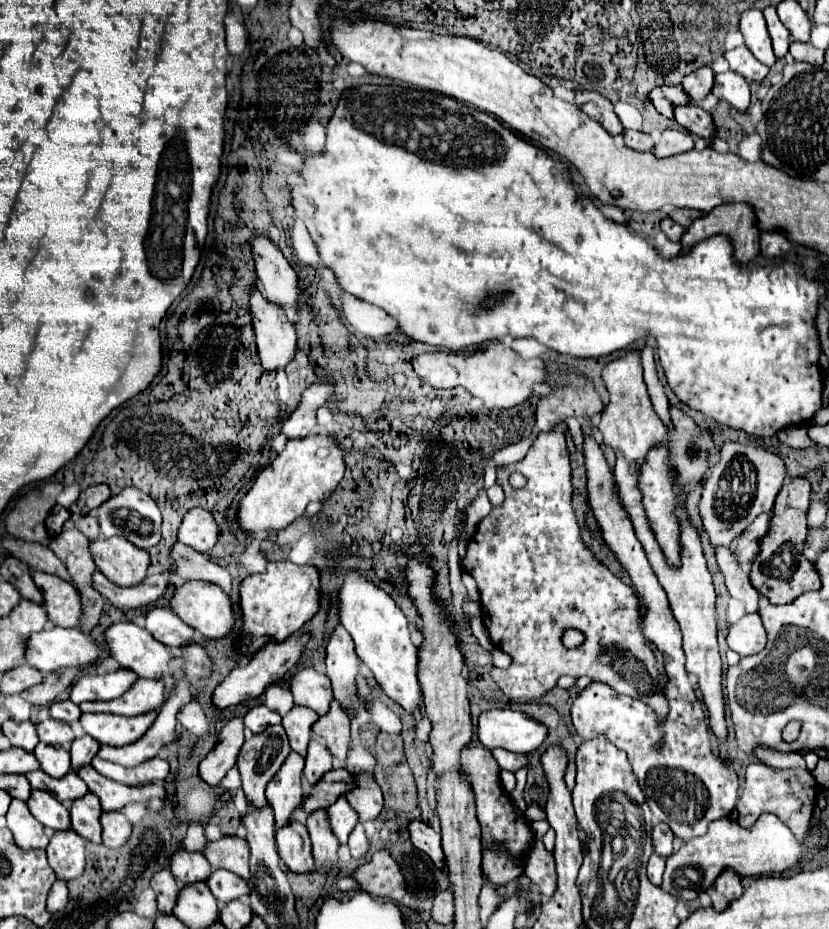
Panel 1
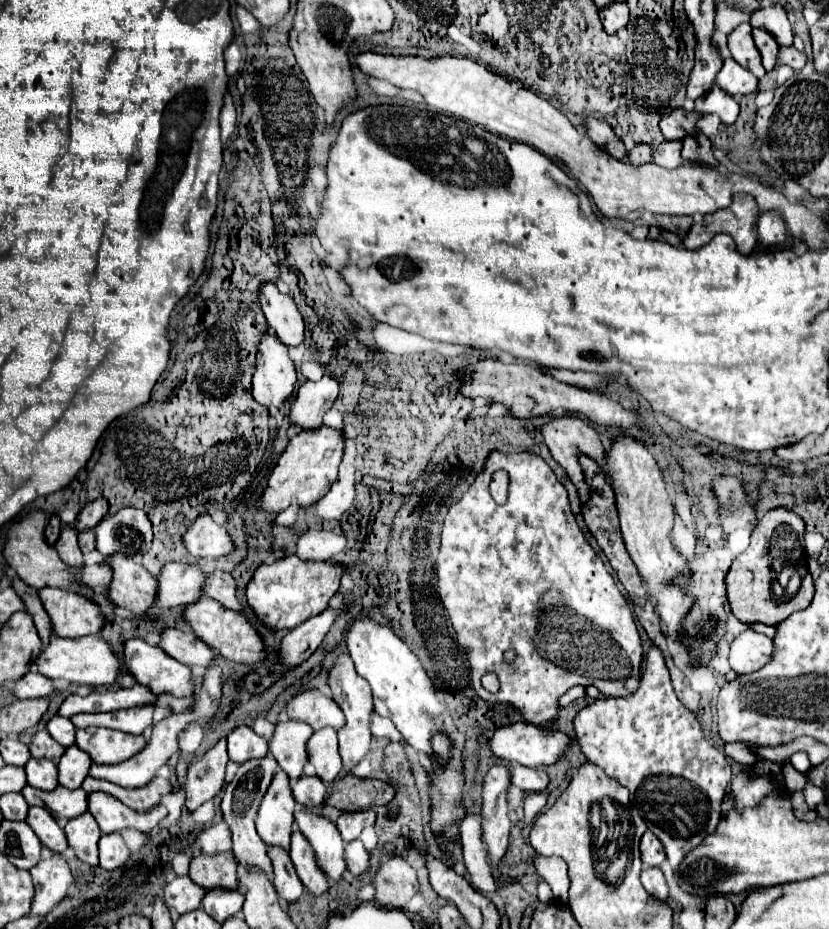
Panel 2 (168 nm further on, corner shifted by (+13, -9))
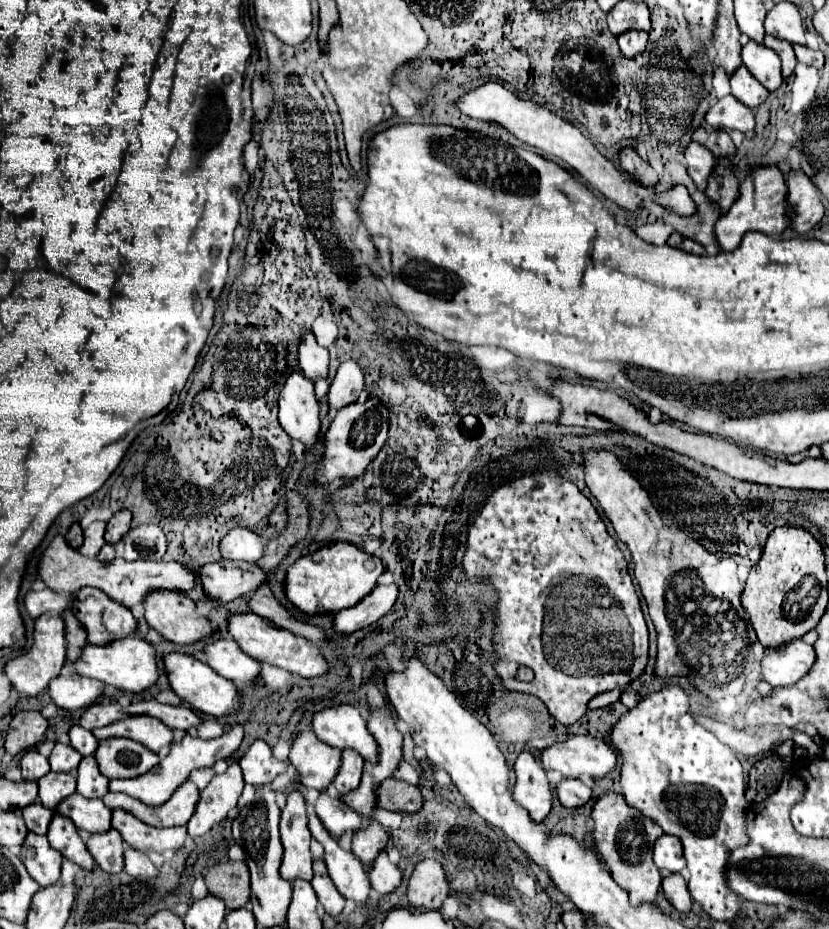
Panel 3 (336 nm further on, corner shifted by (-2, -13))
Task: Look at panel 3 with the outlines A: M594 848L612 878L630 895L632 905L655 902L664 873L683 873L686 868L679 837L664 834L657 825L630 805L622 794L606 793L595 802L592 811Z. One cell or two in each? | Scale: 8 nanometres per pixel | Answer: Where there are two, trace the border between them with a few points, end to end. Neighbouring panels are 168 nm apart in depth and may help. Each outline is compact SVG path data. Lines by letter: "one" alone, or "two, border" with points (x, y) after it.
A: two, border (664, 834), (661, 834), (654, 841), (651, 856), (654, 864), (663, 873)

